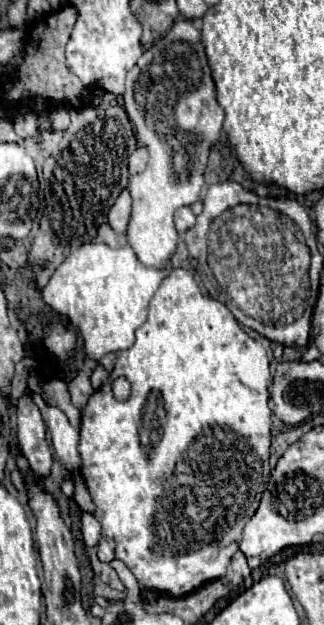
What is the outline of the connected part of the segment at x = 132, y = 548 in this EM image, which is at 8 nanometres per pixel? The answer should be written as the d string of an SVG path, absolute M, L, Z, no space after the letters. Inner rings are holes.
M175 268L163 278L159 290L155 292L155 296L149 304L149 318L143 326L137 328L135 338L137 340L129 350L117 352L117 362L111 372L111 378L125 376L131 382L131 386L133 386L131 398L125 402L117 402L111 392L111 382L109 382L105 386L101 386L99 390L95 390L91 394L87 406L81 410L81 428L79 428L79 446L77 446L77 450L81 454L81 476L83 476L83 480L89 488L89 494L97 506L95 514L101 522L101 534L111 536L117 542L115 558L119 558L127 564L127 568L139 580L141 588L155 588L155 590L161 590L161 592L167 592L167 594L179 598L179 596L185 596L185 594L197 590L205 582L225 576L227 564L239 548L239 532L241 532L243 524L255 514L261 494L267 488L269 444L271 444L269 384L273 382L270 360L266 349L261 346L261 342L257 342L247 332L243 332L239 328L237 320L233 318L233 314L229 312L229 308L225 304L221 304L219 300L207 296L201 290L201 286L197 284L195 276L185 268ZM169 478L171 478L171 484L167 484L167 492L163 492L163 480L169 480Z

